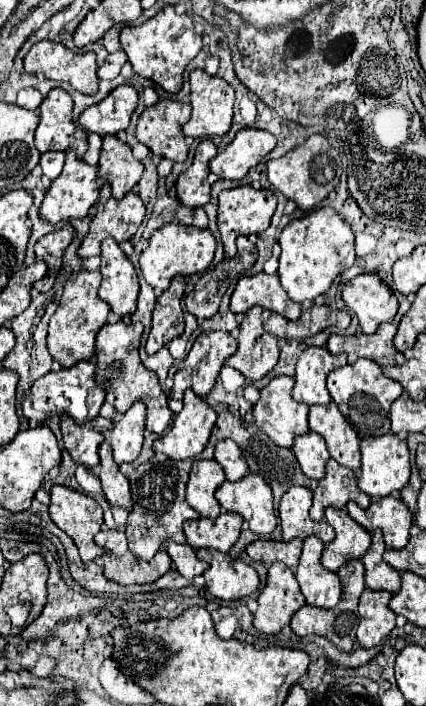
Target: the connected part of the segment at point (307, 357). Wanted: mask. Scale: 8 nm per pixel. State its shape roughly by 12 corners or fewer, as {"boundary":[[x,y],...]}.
{"boundary":[[307,347],[295,365],[293,399],[327,405],[327,375],[347,355]]}

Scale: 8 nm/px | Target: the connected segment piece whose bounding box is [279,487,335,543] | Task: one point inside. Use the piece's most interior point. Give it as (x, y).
(294, 508)

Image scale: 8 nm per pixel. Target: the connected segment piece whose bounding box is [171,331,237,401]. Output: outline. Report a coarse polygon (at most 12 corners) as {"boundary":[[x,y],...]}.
{"boundary":[[207,331],[173,377],[171,397],[185,389],[205,397],[237,349],[227,331]]}

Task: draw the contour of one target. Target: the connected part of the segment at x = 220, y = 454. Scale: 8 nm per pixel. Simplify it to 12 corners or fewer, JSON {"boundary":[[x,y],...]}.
{"boundary":[[231,439],[215,445],[215,461],[229,481],[249,473],[241,449]]}

